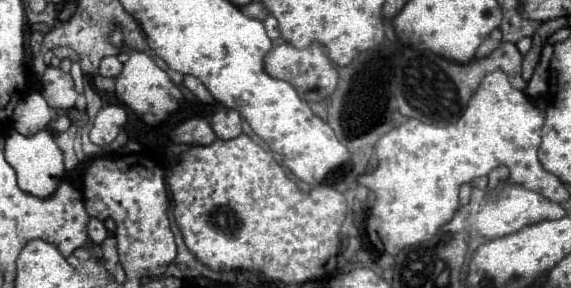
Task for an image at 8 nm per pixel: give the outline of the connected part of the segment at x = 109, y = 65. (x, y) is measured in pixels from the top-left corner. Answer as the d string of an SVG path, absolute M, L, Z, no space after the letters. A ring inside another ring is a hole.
M103 57L99 73L103 77L117 77L121 73L121 69L123 69L123 63L119 61L119 57Z

